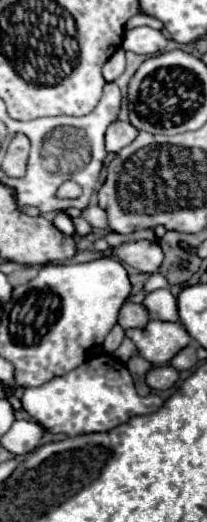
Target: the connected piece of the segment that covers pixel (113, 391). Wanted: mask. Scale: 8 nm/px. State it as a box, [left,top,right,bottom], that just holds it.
[21,354,163,436]

